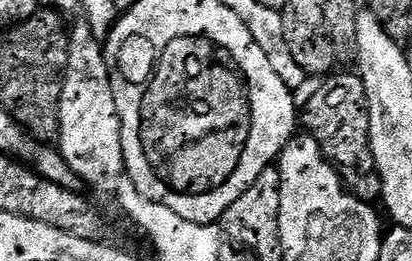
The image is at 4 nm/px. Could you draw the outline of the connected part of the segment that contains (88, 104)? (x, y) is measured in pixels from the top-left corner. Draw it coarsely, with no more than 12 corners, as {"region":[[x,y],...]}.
{"region":[[69,30],[58,148],[83,184],[113,196],[122,126],[103,42]]}

